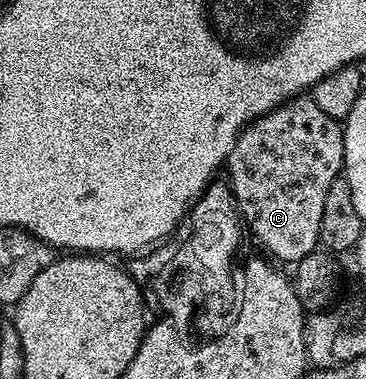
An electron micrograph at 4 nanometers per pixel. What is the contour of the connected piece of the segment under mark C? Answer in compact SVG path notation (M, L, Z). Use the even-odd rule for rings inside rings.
M307 94L286 100L279 108L252 120L225 161L242 223L253 233L259 233L262 237L259 248L276 261L300 262L320 247L325 193L342 170L340 121L329 118Z

